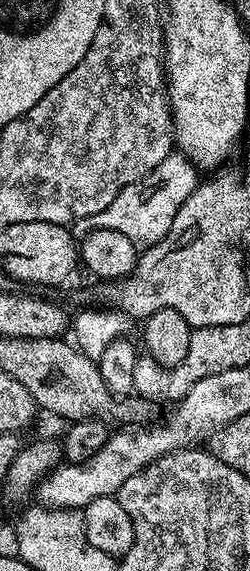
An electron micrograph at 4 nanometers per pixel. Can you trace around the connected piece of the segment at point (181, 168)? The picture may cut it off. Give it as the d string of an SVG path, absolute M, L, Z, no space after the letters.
M178 153L164 157L164 161L160 161L160 165L156 165L156 169L152 169L152 173L148 173L140 181L122 189L116 197L116 201L112 201L112 205L108 205L108 209L95 215L92 220L93 226L116 229L142 249L159 243L164 237L164 233L168 233L168 229L172 229L172 217L176 217L180 205L184 205L184 201L188 201L188 197L198 186L200 174L198 175L197 170L199 171L199 168L193 158L183 157Z

